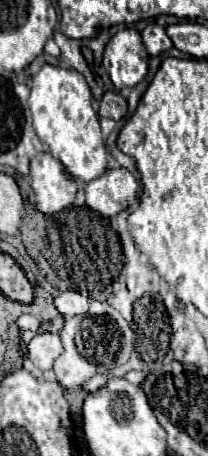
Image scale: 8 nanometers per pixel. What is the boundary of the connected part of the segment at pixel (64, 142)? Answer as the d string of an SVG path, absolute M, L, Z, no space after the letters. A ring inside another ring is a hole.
M45 64L31 82L29 108L33 114L33 126L37 130L37 136L49 148L51 156L63 164L67 174L81 184L99 178L107 172L109 166L99 118L91 106L91 98L93 96L85 78L75 70Z

